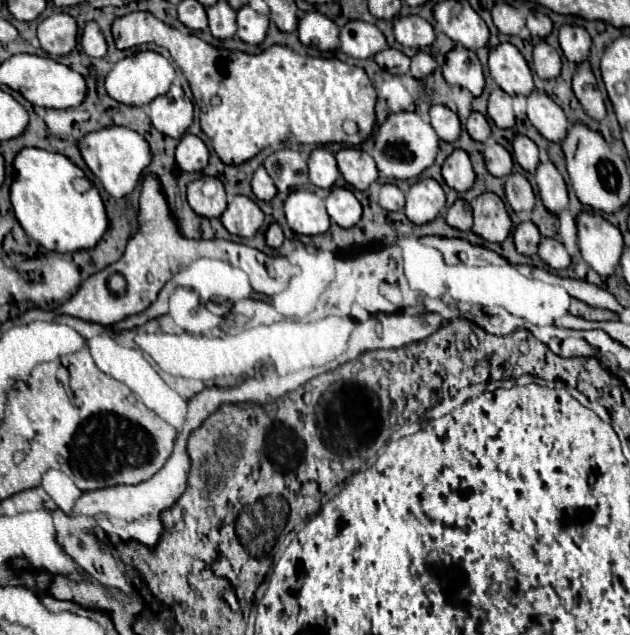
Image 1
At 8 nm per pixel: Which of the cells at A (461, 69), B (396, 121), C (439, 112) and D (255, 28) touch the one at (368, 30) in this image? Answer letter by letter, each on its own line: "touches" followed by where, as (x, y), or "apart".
A: apart
B: apart
C: apart
D: apart

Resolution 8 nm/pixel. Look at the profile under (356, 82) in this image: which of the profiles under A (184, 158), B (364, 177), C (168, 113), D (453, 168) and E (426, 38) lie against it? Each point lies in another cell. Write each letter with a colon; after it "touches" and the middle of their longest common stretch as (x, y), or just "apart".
A: touches (207, 149)
B: touches (350, 146)
C: touches (192, 107)
D: apart
E: apart

